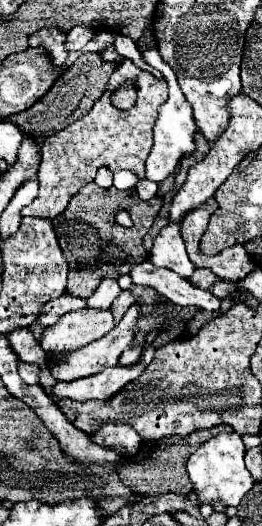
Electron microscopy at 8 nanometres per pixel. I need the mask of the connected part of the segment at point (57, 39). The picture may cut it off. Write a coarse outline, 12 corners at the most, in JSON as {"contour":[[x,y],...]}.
{"contour":[[41,28],[29,46],[43,46],[55,66],[67,60],[61,28]]}

